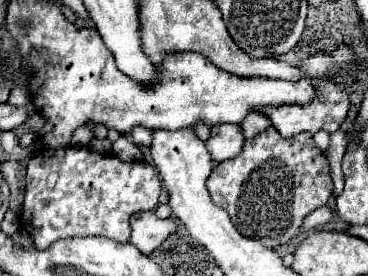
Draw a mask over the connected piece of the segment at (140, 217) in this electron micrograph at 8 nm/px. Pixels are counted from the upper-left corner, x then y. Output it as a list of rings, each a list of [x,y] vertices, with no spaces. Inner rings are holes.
[[[154,211],[136,213],[130,217],[130,239],[128,243],[136,245],[140,253],[150,255],[156,247],[162,245],[164,239],[168,239],[170,233],[174,233],[176,223],[172,219],[158,219]]]

